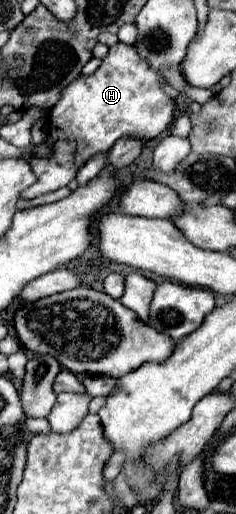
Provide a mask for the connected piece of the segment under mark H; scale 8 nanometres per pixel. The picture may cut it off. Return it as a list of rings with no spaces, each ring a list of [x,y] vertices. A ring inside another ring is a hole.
[[[116,42],[110,46],[100,68],[90,76],[78,76],[68,88],[64,88],[58,104],[48,116],[48,140],[52,148],[50,158],[30,158],[38,180],[22,192],[22,198],[34,198],[46,192],[54,192],[68,186],[76,176],[76,170],[94,154],[106,152],[122,136],[156,138],[168,130],[174,120],[174,100],[164,92],[166,78],[156,72],[146,60],[140,60],[136,46]]]

